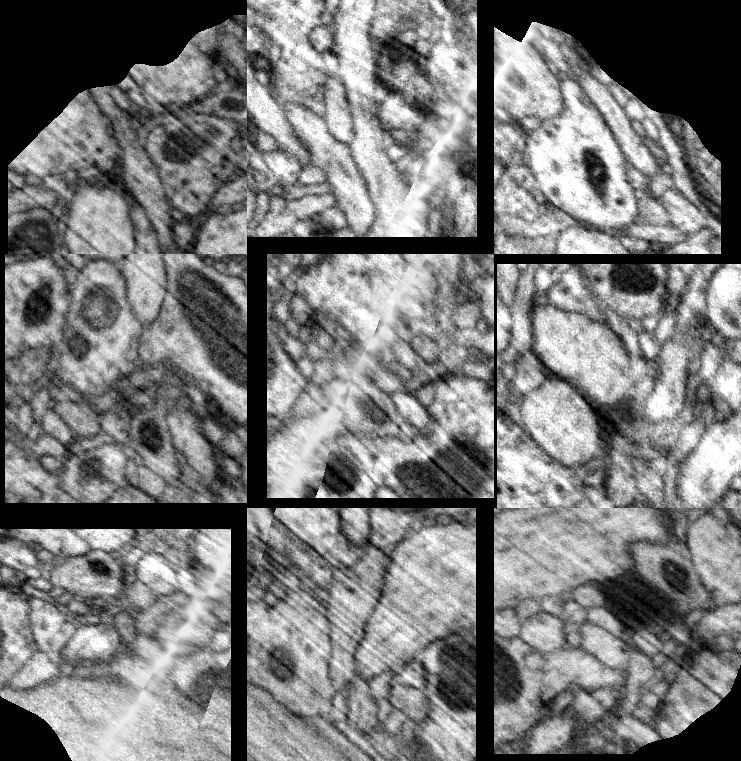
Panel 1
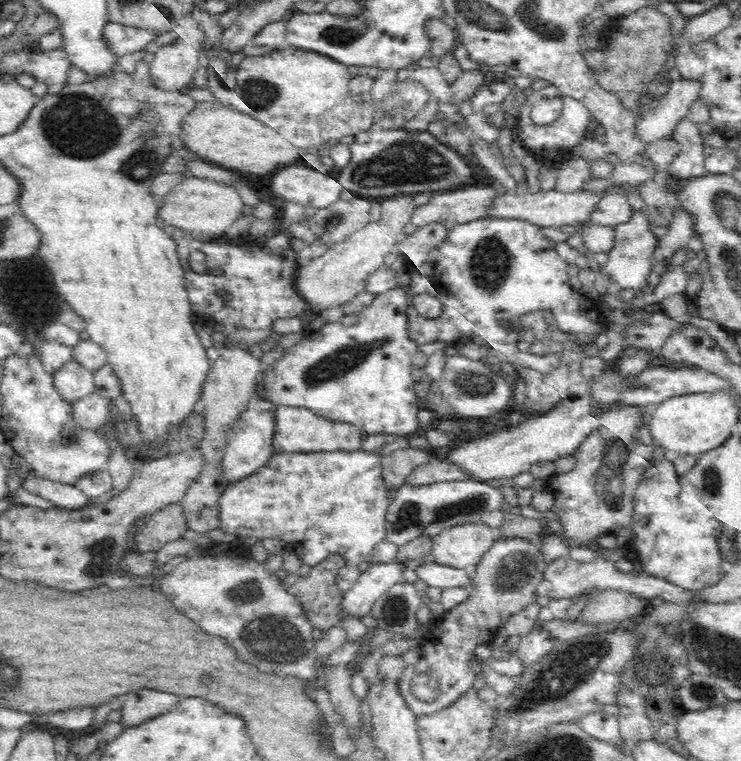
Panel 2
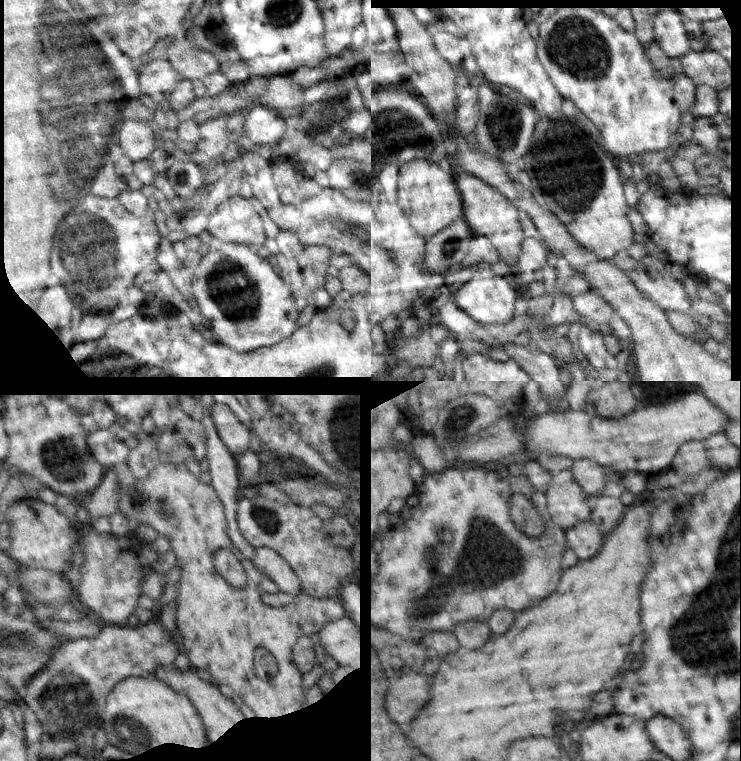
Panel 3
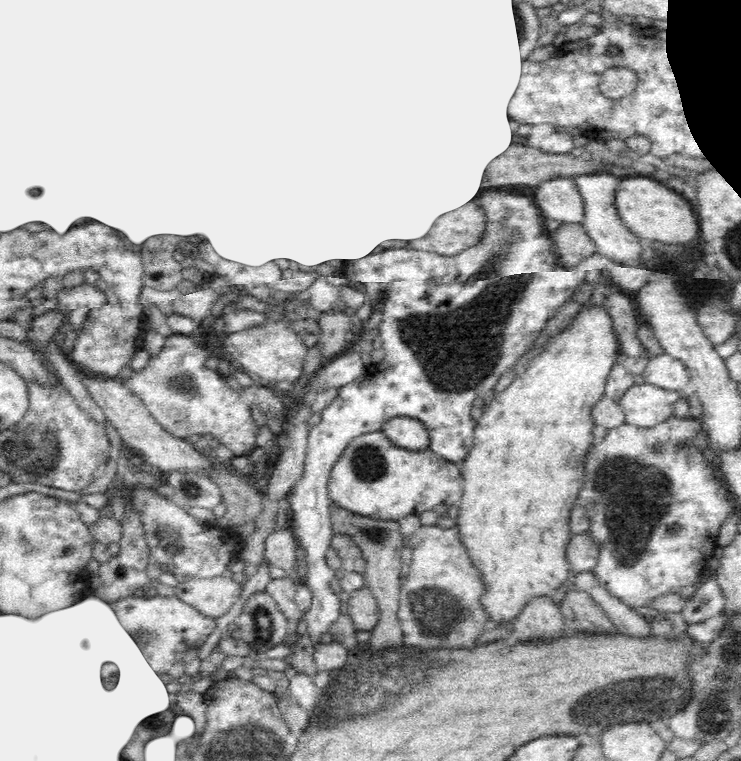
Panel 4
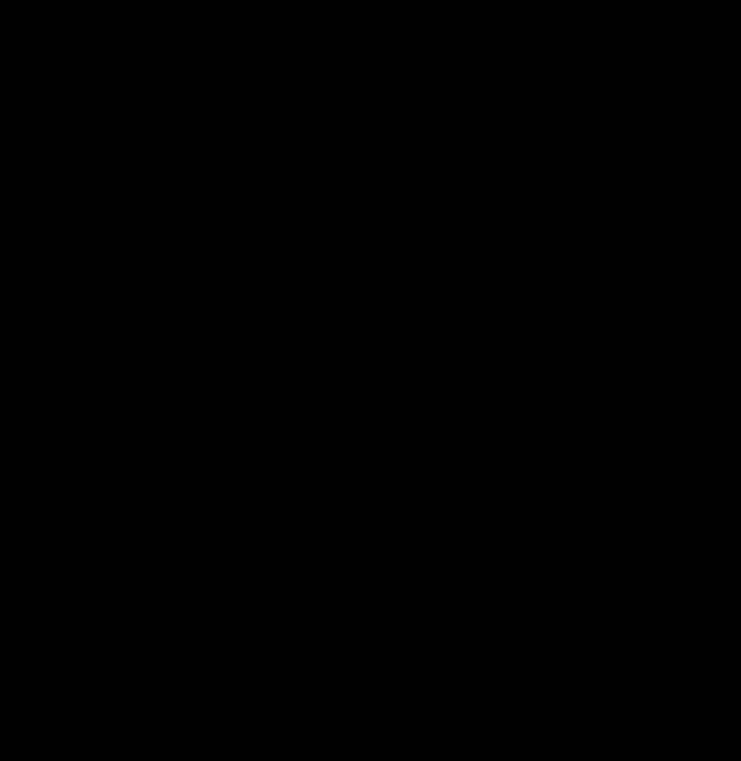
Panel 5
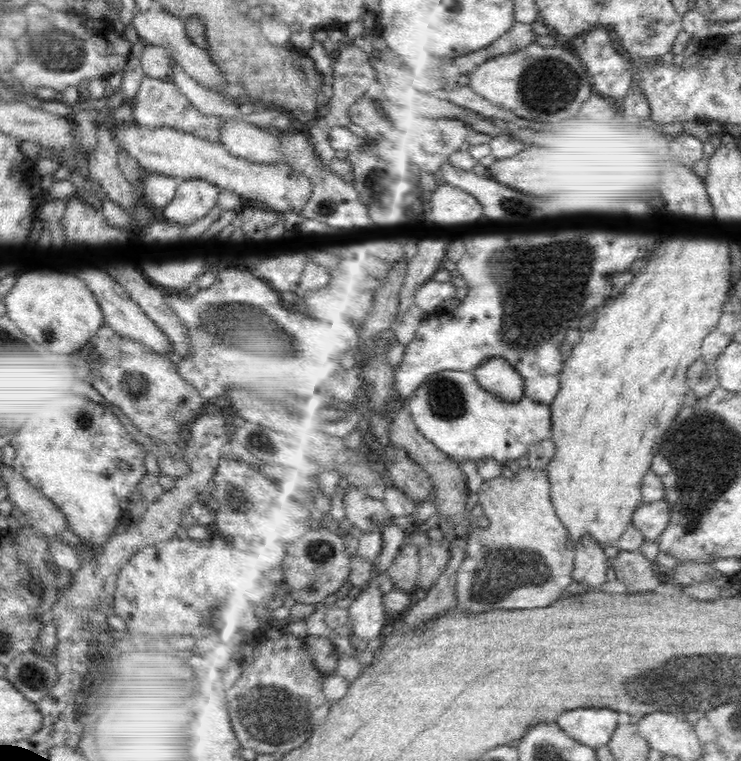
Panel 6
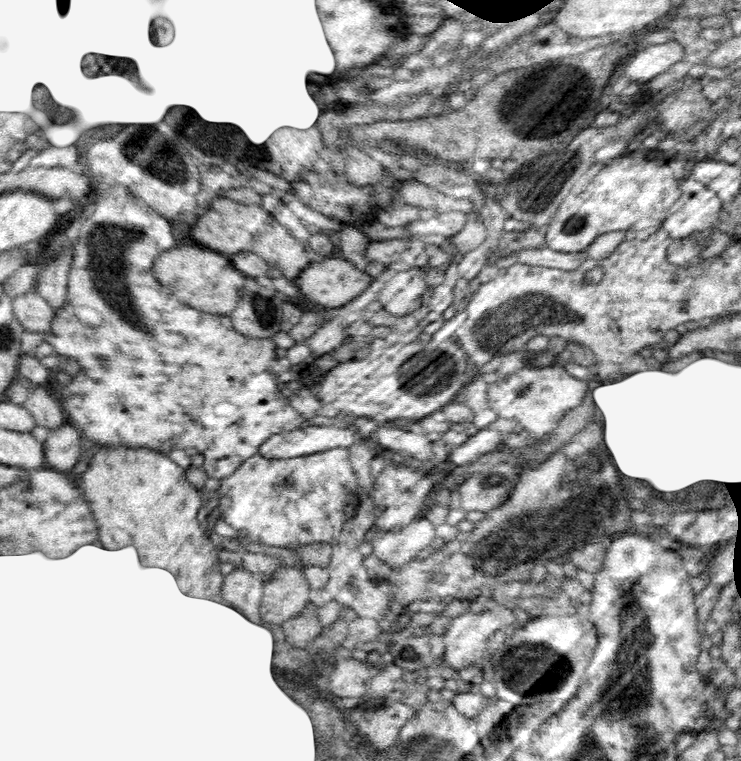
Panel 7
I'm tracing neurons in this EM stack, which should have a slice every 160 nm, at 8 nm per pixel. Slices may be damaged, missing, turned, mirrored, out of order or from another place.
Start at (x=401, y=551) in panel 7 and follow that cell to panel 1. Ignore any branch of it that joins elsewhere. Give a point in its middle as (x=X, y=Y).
(x=156, y=575)

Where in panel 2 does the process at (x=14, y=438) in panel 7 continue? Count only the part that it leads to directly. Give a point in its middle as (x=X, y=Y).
(x=72, y=382)

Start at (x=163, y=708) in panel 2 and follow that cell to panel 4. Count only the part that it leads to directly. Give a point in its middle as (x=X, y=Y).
(x=536, y=760)

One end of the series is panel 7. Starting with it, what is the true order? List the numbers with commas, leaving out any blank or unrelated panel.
7, 3, 4, 6, 1, 2

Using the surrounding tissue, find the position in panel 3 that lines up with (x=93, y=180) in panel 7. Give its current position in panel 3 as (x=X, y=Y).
(x=444, y=81)

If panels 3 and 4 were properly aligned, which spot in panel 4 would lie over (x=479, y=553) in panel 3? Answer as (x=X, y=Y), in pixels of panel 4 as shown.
(x=642, y=507)

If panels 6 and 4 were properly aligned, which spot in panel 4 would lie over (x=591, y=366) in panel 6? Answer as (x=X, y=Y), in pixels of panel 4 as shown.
(x=505, y=417)

